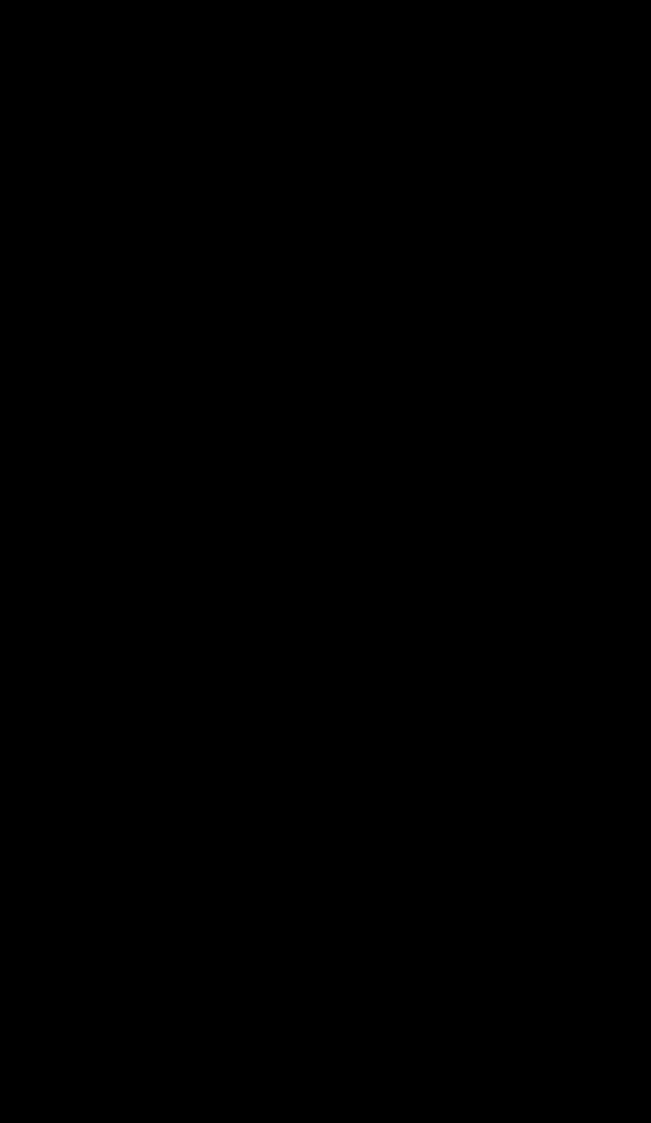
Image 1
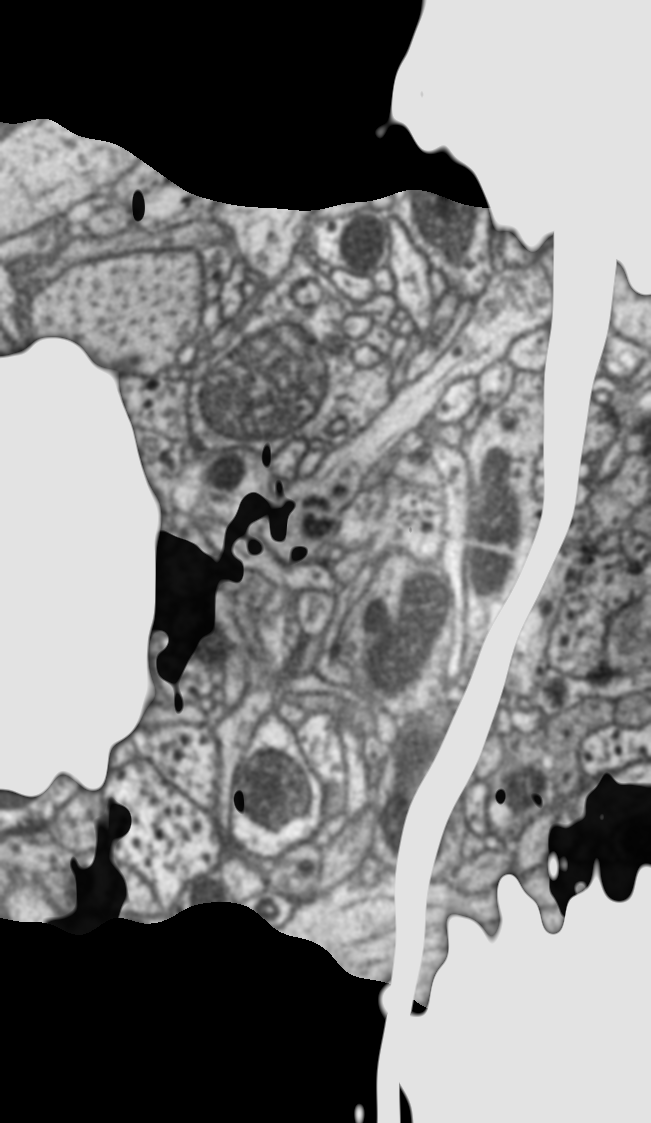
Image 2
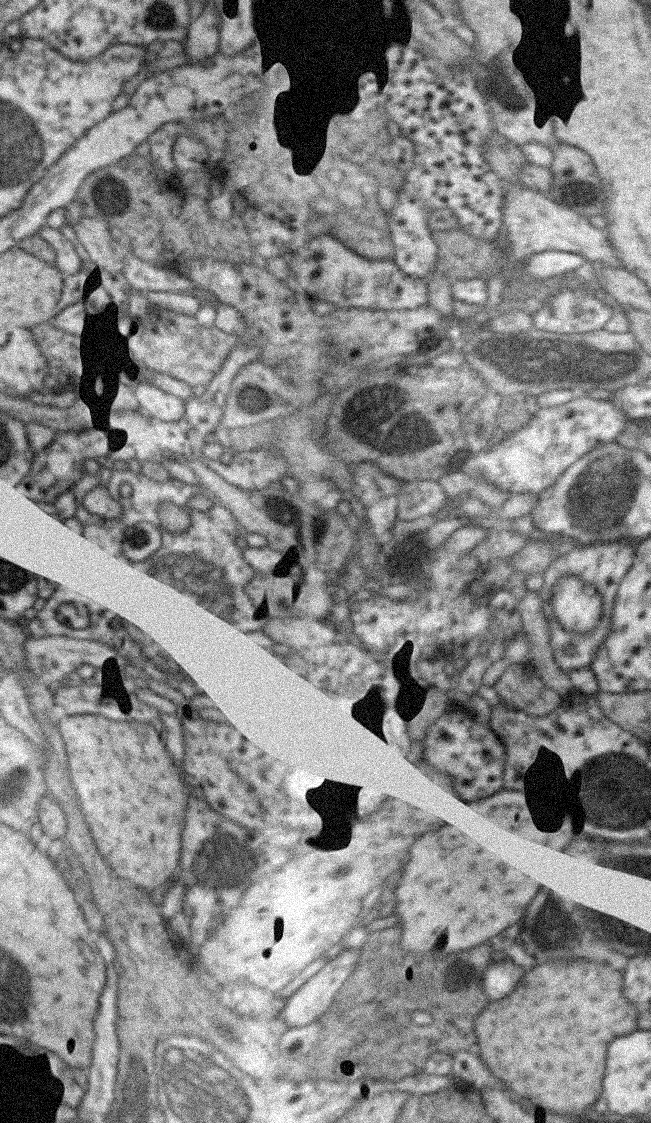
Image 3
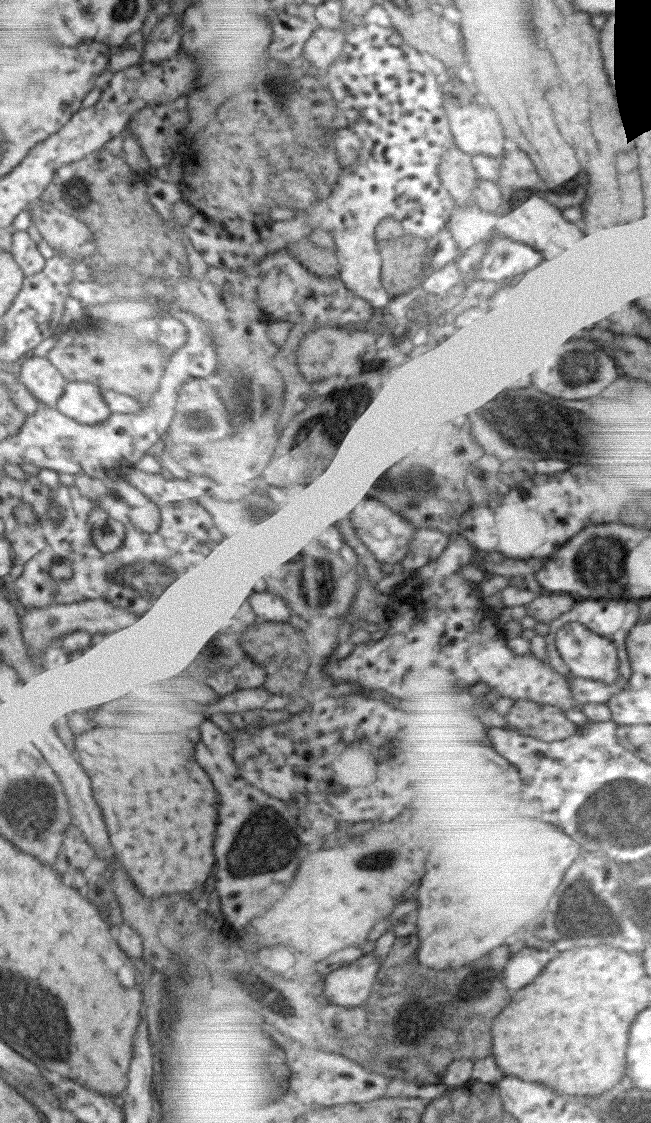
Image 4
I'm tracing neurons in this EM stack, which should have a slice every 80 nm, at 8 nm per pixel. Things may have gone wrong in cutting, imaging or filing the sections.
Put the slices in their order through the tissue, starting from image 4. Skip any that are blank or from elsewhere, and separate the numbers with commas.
4, 3, 2

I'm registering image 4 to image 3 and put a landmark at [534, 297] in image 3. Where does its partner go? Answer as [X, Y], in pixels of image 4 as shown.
[497, 298]

